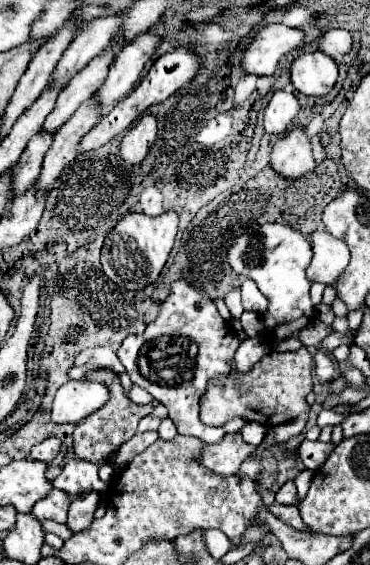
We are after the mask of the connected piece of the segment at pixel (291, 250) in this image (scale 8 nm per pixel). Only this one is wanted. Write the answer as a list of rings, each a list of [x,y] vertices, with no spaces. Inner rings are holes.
[[[262,223],[256,229],[234,227],[228,235],[230,241],[224,255],[226,263],[238,275],[252,279],[269,301],[263,314],[266,329],[272,331],[276,339],[286,339],[302,331],[314,319],[314,305],[310,301],[312,281],[306,277],[312,249],[306,237],[282,223]]]

